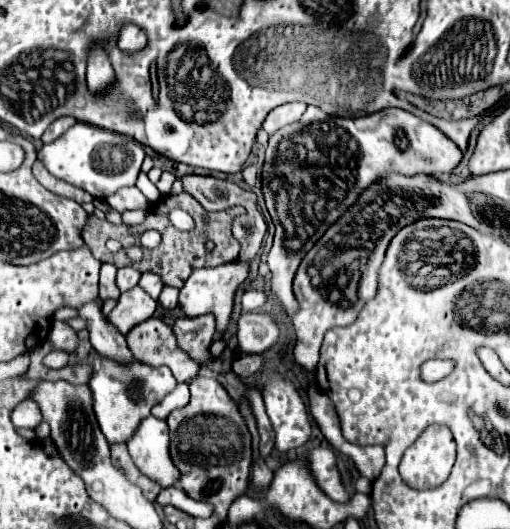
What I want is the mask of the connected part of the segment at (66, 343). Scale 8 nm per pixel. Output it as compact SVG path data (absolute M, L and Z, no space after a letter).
M54 321L54 323L52 323L50 341L54 343L56 349L62 349L62 351L72 351L72 349L76 349L76 345L78 345L76 333L74 333L64 321Z

